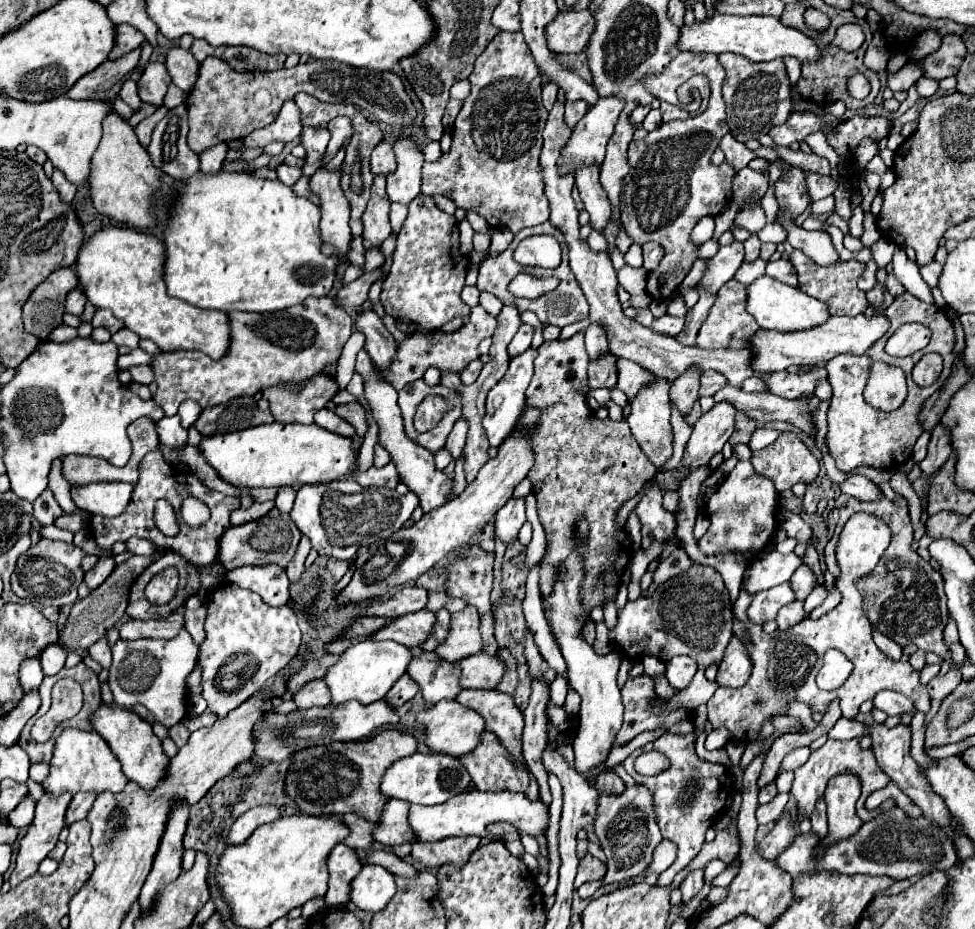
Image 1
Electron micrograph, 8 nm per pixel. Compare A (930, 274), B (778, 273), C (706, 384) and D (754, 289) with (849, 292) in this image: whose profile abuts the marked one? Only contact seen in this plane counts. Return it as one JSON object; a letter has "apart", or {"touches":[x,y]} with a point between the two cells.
{"A":"apart","B":{"touches":[795,270]},"C":"apart","D":{"touches":[815,298]}}

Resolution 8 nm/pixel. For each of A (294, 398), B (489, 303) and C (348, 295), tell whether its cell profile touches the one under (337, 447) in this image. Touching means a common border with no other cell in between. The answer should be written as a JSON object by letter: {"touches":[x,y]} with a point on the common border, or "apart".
{"A":{"touches":[293,422]},"B":"apart","C":"apart"}

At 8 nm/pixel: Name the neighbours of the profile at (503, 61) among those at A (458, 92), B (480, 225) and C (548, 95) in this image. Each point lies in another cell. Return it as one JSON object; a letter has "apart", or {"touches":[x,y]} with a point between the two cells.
{"A":{"touches":[469,91]},"B":{"touches":[481,216]},"C":{"touches":[541,97]}}

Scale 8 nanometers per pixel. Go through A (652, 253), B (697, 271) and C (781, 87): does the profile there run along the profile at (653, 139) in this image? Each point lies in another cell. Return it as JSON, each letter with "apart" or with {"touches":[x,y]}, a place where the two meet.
{"A":{"touches":[662,249]},"B":{"touches":[686,275]},"C":{"touches":[722,93]}}

